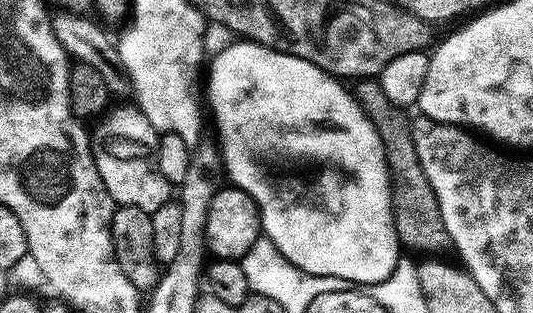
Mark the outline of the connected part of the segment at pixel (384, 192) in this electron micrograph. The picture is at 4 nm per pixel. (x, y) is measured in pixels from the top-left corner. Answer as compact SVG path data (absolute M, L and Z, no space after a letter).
M245 39L235 40L235 45L226 45L214 57L210 65L210 78L206 81L206 97L214 112L214 125L218 128L218 141L222 144L222 161L231 177L233 188L245 189L258 208L261 232L277 247L297 269L303 269L317 277L348 279L355 286L376 284L392 272L400 256L398 232L394 226L394 203L390 200L390 172L386 166L384 147L380 135L366 120L366 113L357 105L353 94L342 87L339 78L325 73L320 67L308 63L291 53L281 53Z

